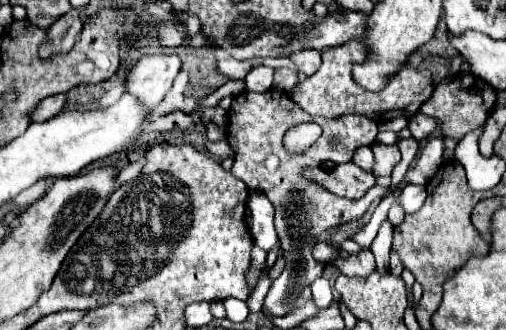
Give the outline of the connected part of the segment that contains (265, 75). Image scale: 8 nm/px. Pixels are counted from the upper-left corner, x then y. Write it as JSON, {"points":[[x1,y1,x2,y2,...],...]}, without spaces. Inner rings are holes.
{"points":[[259,66,255,68,247,78,245,78,245,86,251,92,265,92,269,90,273,84,273,68,267,66]]}

